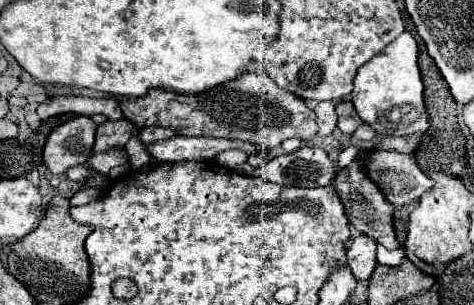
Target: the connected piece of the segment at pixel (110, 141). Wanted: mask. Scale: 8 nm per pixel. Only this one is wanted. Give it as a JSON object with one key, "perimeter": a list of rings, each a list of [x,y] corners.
{"perimeter":[[[117,119],[117,121],[105,121],[101,125],[97,125],[97,139],[95,139],[95,147],[93,153],[99,151],[107,151],[111,147],[125,147],[127,141],[139,131],[137,125],[125,121],[125,119]]]}

